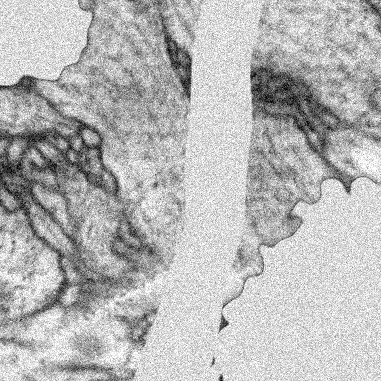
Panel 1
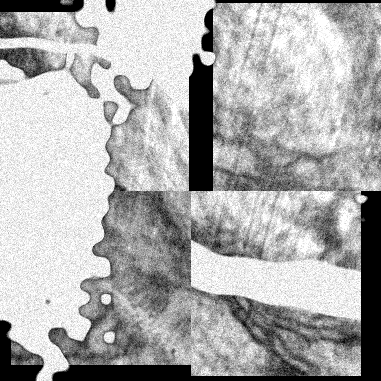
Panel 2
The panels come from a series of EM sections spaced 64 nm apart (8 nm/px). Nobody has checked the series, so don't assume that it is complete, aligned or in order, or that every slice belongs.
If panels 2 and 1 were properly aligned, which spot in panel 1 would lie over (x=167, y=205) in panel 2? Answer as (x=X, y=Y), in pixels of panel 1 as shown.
(x=137, y=216)

